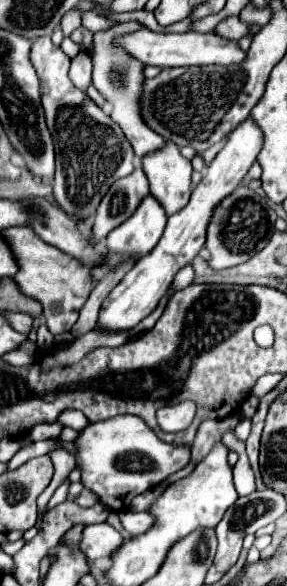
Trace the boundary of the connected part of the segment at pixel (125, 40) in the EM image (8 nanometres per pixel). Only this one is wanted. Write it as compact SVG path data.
M138 29L134 33L114 39L114 45L124 49L130 57L136 57L144 65L156 67L184 67L184 65L232 65L244 61L244 51L238 43L222 39L214 33L152 33L148 29Z

